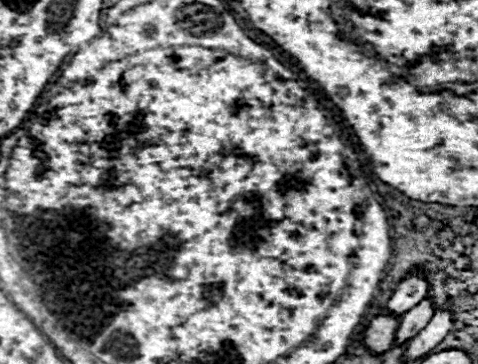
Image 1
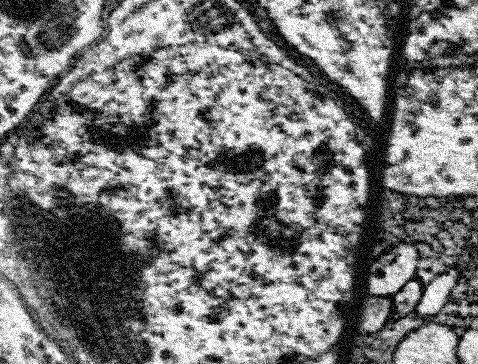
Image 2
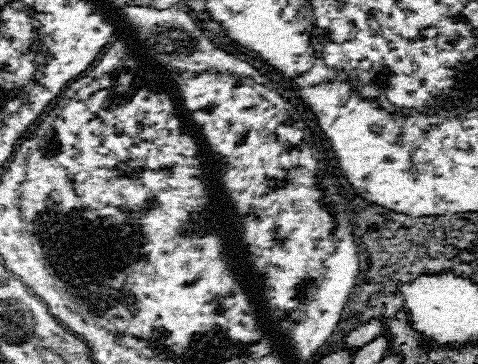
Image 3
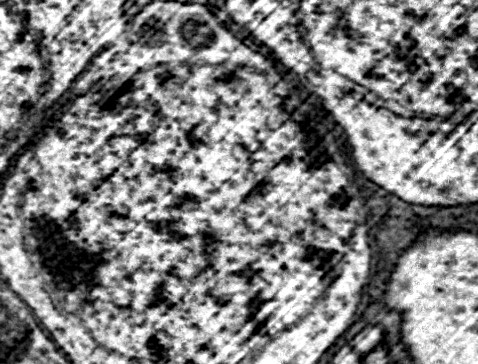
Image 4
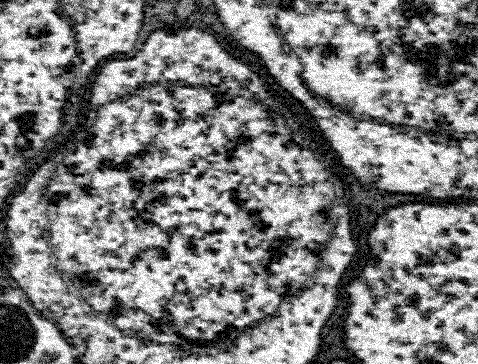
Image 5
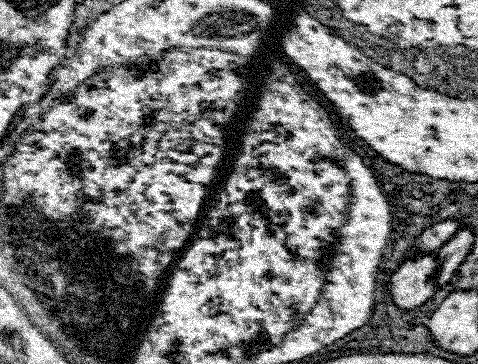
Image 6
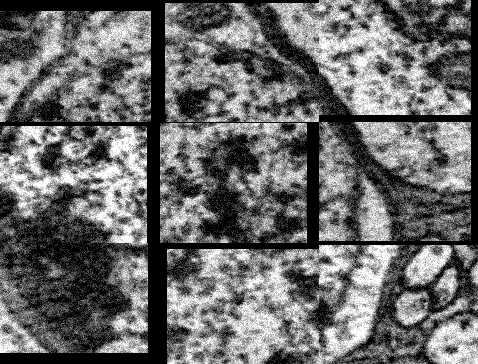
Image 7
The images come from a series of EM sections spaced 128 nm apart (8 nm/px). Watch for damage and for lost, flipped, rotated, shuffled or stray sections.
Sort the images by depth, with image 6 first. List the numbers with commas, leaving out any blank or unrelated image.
6, 7, 2, 1, 3, 4, 5

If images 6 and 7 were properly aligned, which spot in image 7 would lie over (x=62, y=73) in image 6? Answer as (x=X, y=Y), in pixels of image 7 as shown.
(x=40, y=76)

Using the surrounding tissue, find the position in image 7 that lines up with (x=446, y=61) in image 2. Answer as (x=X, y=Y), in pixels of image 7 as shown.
(x=457, y=58)

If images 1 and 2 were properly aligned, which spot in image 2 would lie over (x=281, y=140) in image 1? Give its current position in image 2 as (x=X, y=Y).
(x=305, y=145)

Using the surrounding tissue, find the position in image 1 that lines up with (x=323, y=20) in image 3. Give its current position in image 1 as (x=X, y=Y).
(x=332, y=15)

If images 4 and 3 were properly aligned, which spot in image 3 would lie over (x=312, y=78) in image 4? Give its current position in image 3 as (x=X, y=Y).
(x=297, y=87)

